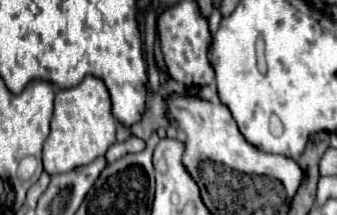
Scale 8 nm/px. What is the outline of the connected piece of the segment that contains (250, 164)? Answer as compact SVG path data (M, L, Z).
M171 96L165 100L167 108L169 108L169 118L175 120L177 128L185 134L185 156L183 156L183 164L187 166L187 170L191 170L193 174L197 174L197 178L201 178L201 170L203 170L203 162L205 160L213 160L213 162L229 162L229 168L247 176L267 176L271 180L277 180L279 184L283 184L285 194L289 198L293 198L299 190L299 186L305 180L305 172L303 168L299 168L299 164L289 158L289 156L281 156L281 154L269 154L259 150L257 146L249 144L243 134L237 128L237 122L233 120L231 112L227 110L227 106L223 104L211 104L211 102L203 102L197 100L195 96Z

